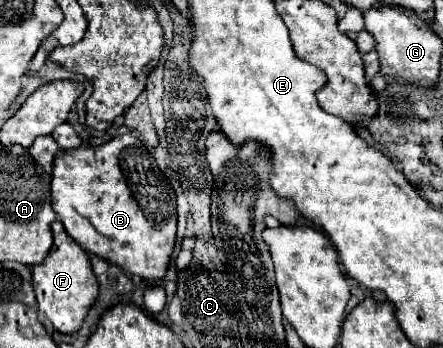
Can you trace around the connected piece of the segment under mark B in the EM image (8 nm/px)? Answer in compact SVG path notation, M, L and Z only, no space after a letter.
M122 134L102 146L76 148L58 156L52 166L52 208L66 232L88 254L96 254L122 268L128 276L138 276L146 282L164 278L176 242L176 194L138 138Z

